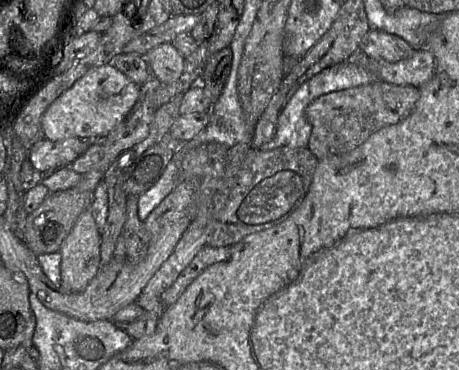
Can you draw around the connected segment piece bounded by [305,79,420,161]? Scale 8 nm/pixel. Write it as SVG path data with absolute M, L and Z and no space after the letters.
M381 80L338 89L314 99L305 115L312 130L307 148L317 160L353 150L379 129L404 120L414 109L420 96L419 87L395 85Z

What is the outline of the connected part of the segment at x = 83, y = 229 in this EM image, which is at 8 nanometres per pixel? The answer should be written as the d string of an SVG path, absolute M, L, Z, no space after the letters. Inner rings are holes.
M90 209L78 218L60 247L61 284L67 293L82 292L101 268L101 233Z

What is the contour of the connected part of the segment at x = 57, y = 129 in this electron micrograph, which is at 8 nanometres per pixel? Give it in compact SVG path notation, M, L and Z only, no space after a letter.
M104 64L99 67L91 68L47 108L41 120L43 136L51 141L62 141L68 138L80 138L88 141L101 140L128 117L139 99L139 96L139 85L114 66Z

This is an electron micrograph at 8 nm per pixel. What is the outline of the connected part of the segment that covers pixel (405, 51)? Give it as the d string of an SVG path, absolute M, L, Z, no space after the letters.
M370 28L360 42L359 49L374 60L396 62L410 56L415 48L403 38Z

